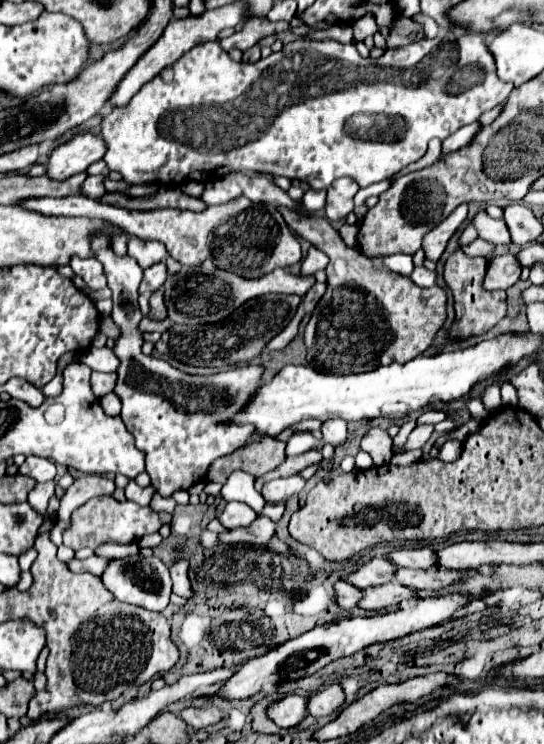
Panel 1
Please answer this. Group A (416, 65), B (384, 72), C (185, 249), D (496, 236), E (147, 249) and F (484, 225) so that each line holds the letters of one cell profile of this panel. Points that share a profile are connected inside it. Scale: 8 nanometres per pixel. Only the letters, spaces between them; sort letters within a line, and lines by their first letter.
A B
C
D F
E

